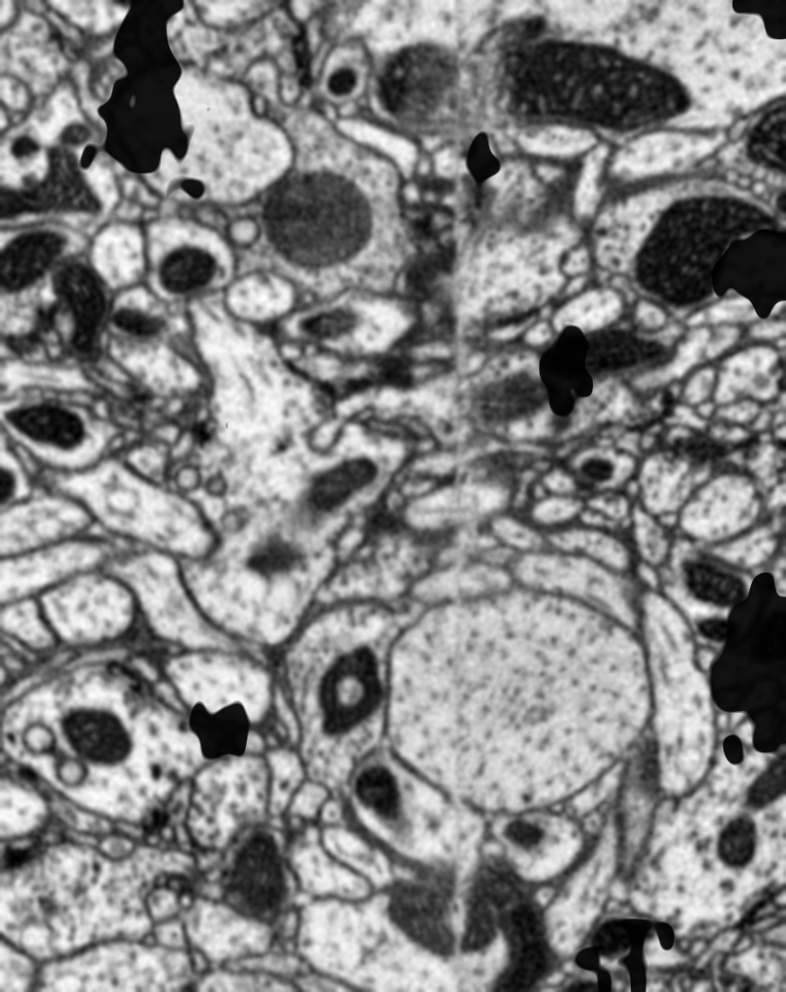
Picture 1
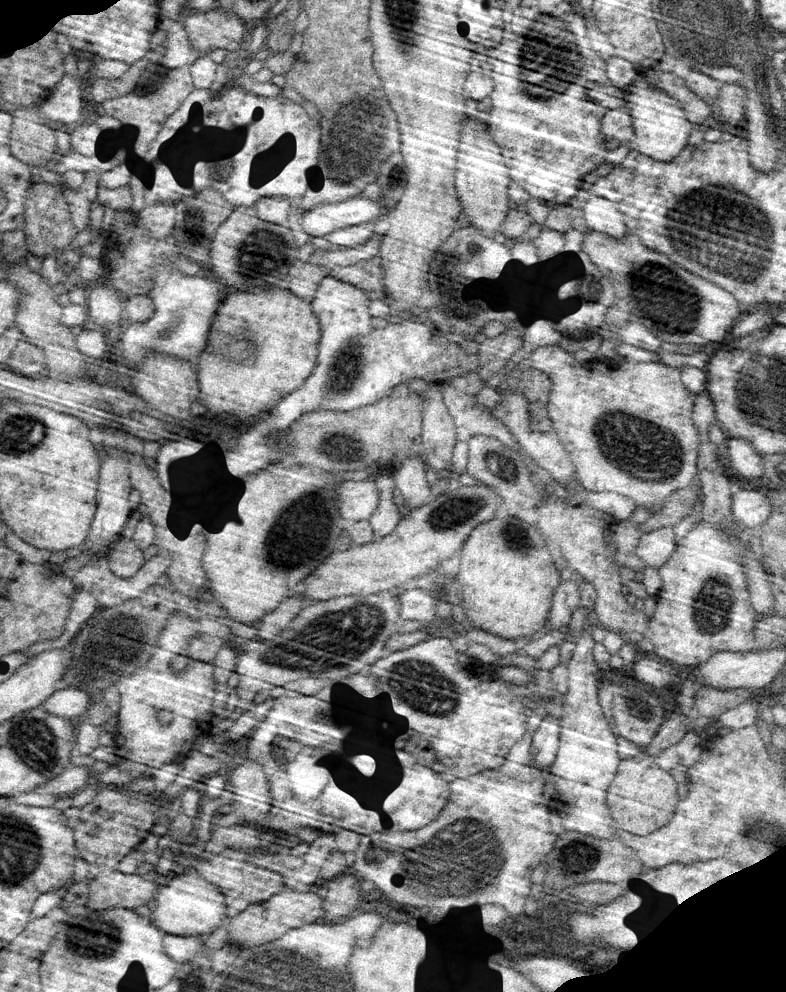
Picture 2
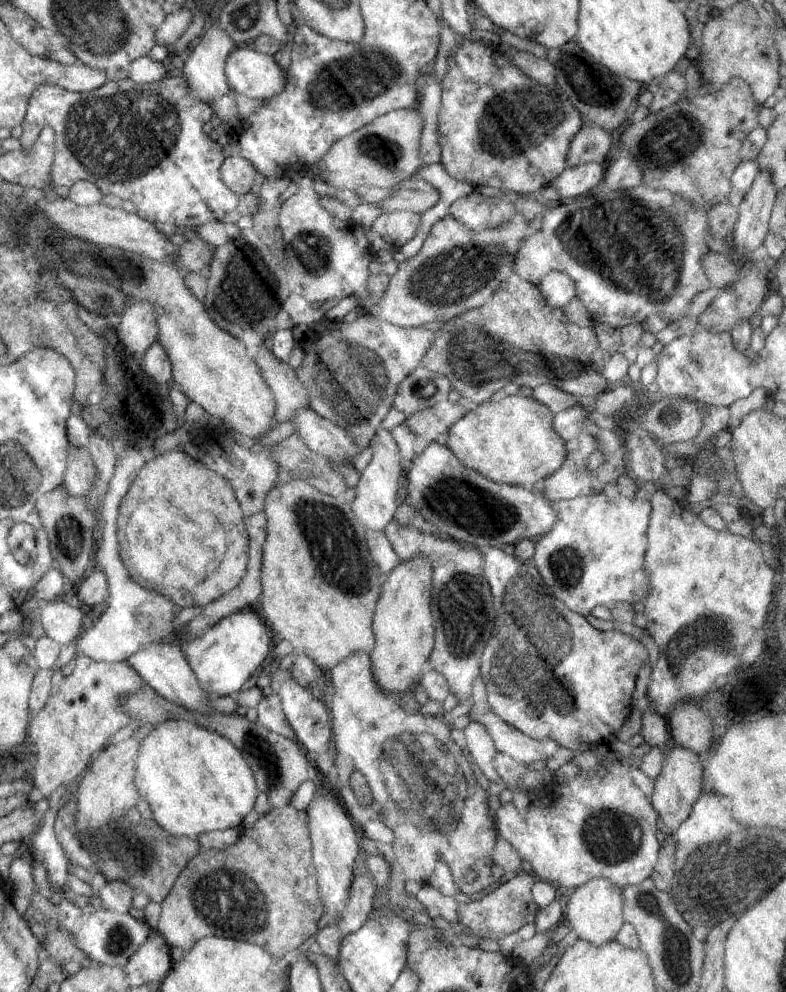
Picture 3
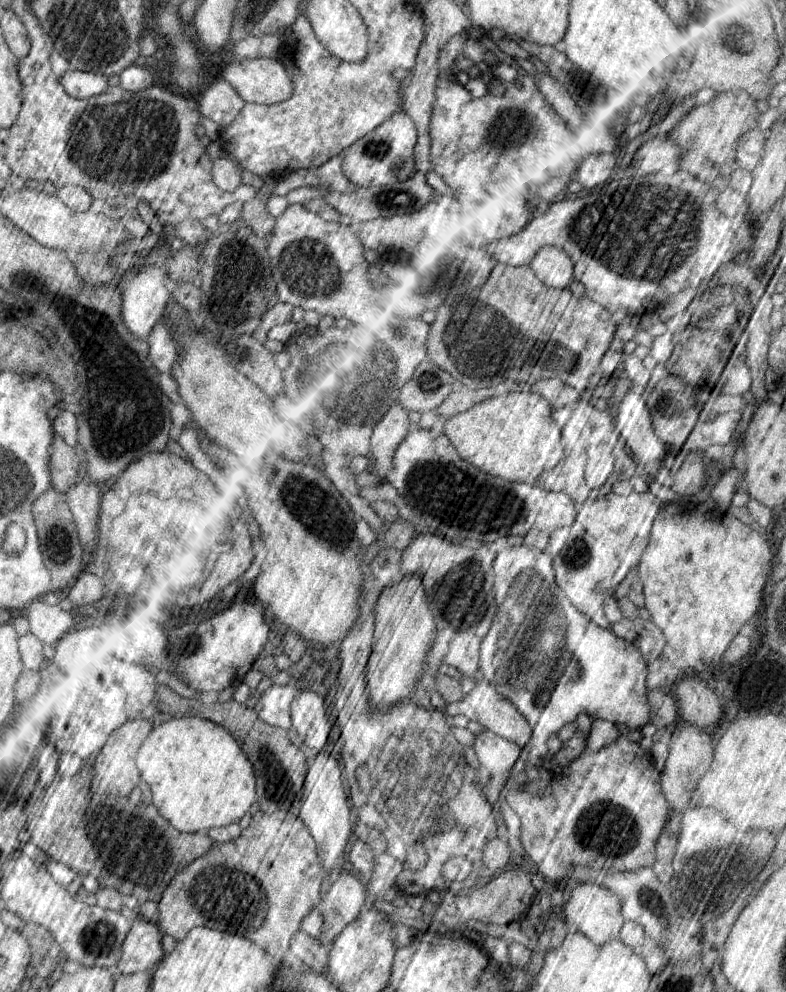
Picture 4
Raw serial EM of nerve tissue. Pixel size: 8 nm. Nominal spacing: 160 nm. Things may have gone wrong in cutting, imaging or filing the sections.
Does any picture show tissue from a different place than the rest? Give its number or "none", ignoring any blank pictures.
1

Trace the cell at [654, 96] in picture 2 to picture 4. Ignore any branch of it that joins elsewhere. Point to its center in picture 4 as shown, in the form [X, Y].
[262, 81]

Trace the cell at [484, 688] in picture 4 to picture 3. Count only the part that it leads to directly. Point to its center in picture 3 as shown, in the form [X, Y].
[510, 741]

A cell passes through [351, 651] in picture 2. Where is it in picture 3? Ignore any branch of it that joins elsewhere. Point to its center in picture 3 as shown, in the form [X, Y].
[464, 617]

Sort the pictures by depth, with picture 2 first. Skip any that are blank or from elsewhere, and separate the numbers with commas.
2, 3, 4

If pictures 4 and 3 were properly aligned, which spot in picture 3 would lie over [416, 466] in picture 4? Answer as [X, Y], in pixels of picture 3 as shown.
[411, 471]

